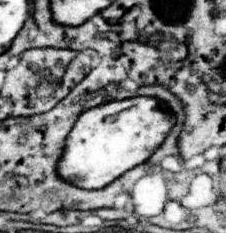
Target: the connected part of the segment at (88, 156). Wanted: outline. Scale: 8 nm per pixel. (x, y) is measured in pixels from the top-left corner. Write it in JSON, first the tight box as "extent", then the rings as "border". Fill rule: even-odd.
{"extent":[57,97,175,189],"border":[[[129,97],[91,107],[81,113],[67,137],[57,173],[83,189],[103,189],[125,171],[145,163],[175,127],[175,115],[153,97]]]}

